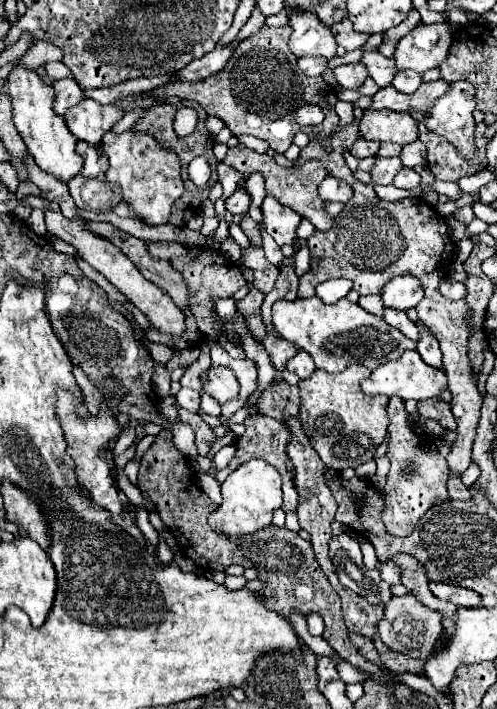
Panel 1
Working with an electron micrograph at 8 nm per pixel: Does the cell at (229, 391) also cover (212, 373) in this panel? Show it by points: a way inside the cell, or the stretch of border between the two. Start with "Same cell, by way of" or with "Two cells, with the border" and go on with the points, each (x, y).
Same cell, by way of (225, 390)

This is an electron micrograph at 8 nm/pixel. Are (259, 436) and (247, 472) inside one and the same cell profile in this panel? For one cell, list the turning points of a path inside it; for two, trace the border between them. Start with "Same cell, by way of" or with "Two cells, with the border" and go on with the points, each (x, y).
Two cells, with the border (222, 484), (226, 481), (226, 477), (232, 471), (236, 471), (242, 463), (258, 458), (267, 461), (278, 469), (283, 479), (283, 490)

